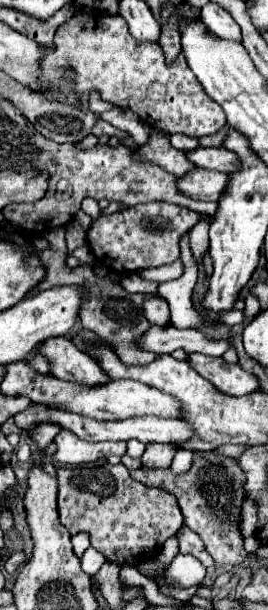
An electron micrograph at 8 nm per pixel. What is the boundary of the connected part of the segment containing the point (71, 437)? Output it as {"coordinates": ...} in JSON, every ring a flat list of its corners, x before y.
{"coordinates":[[62,429,56,436,56,454,52,456,60,464,82,464,92,462,100,458,108,458,112,454,124,456,126,454,126,442,84,442,70,430]]}

